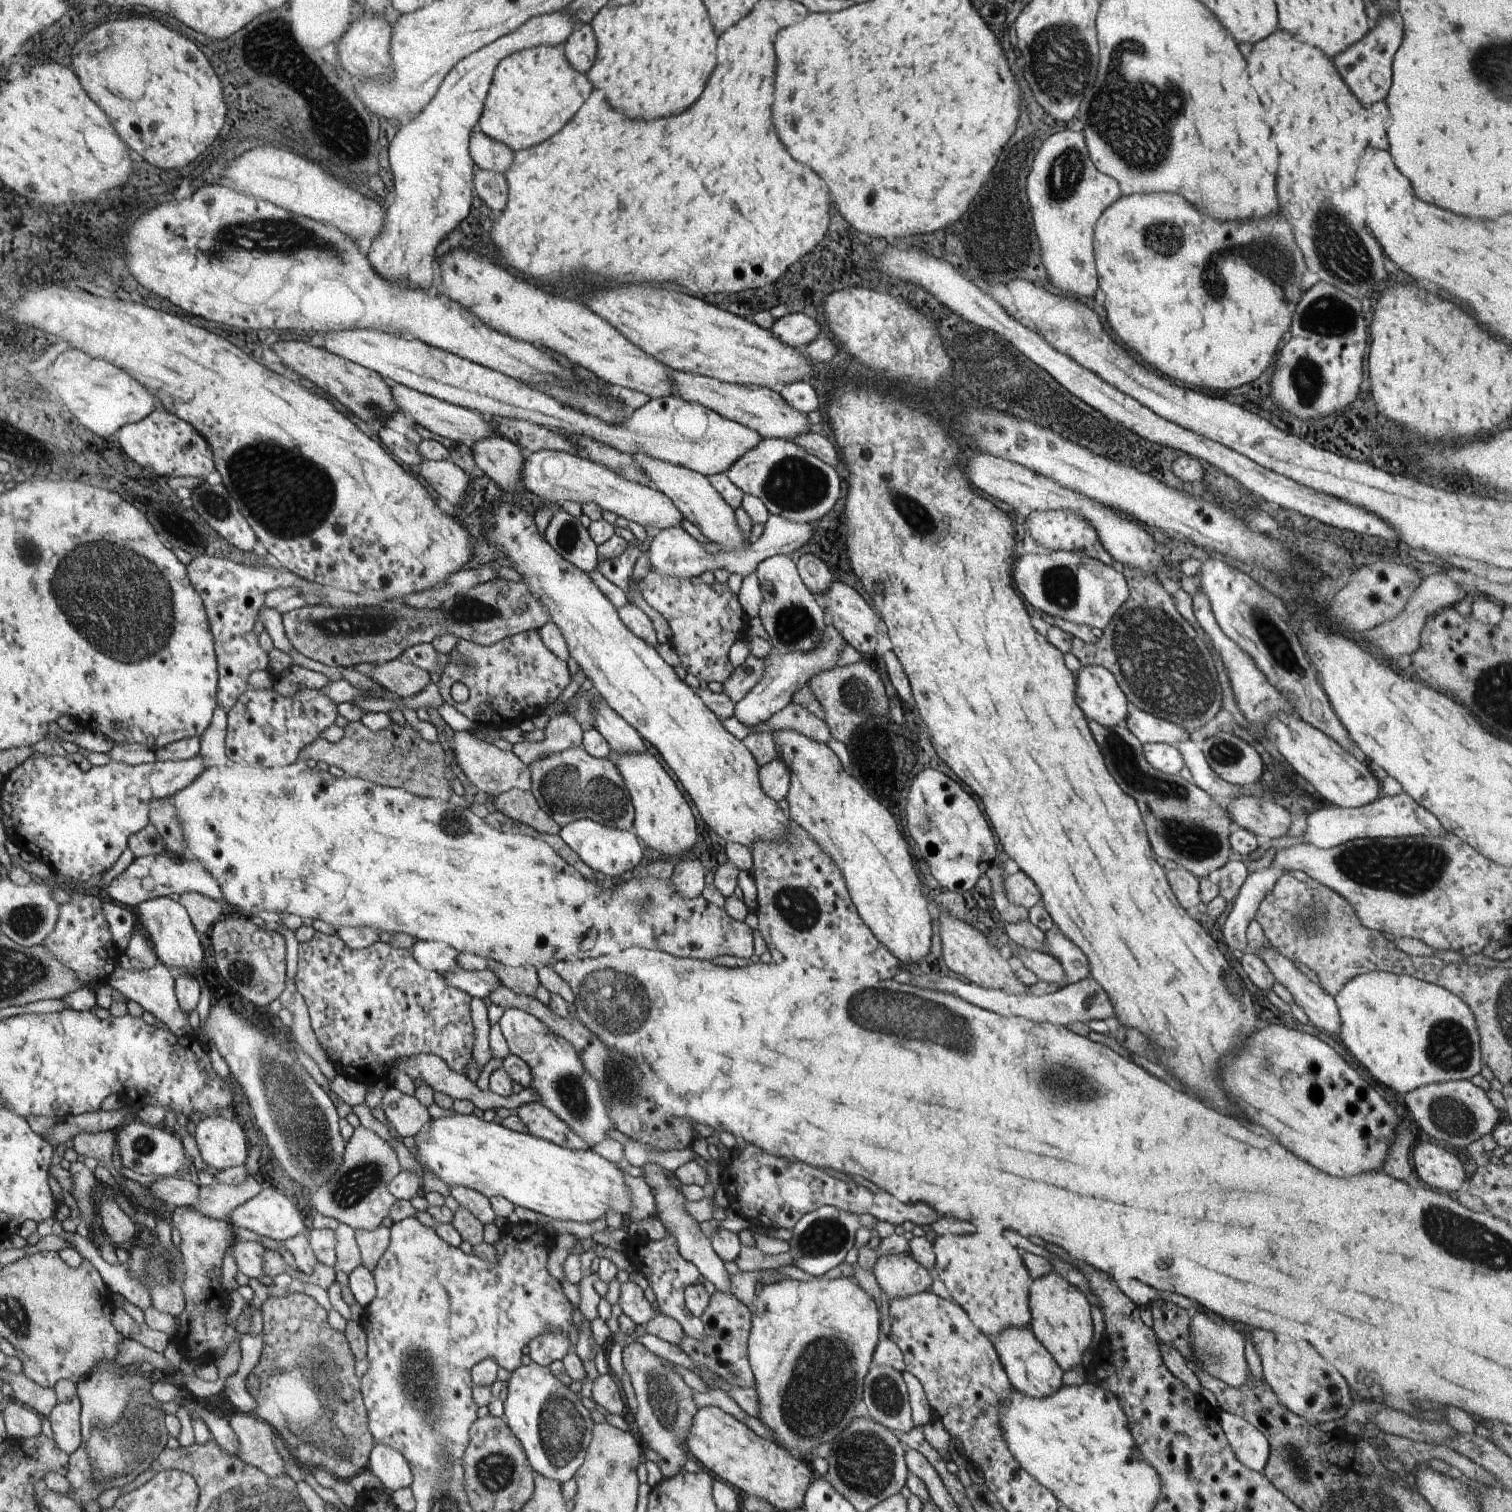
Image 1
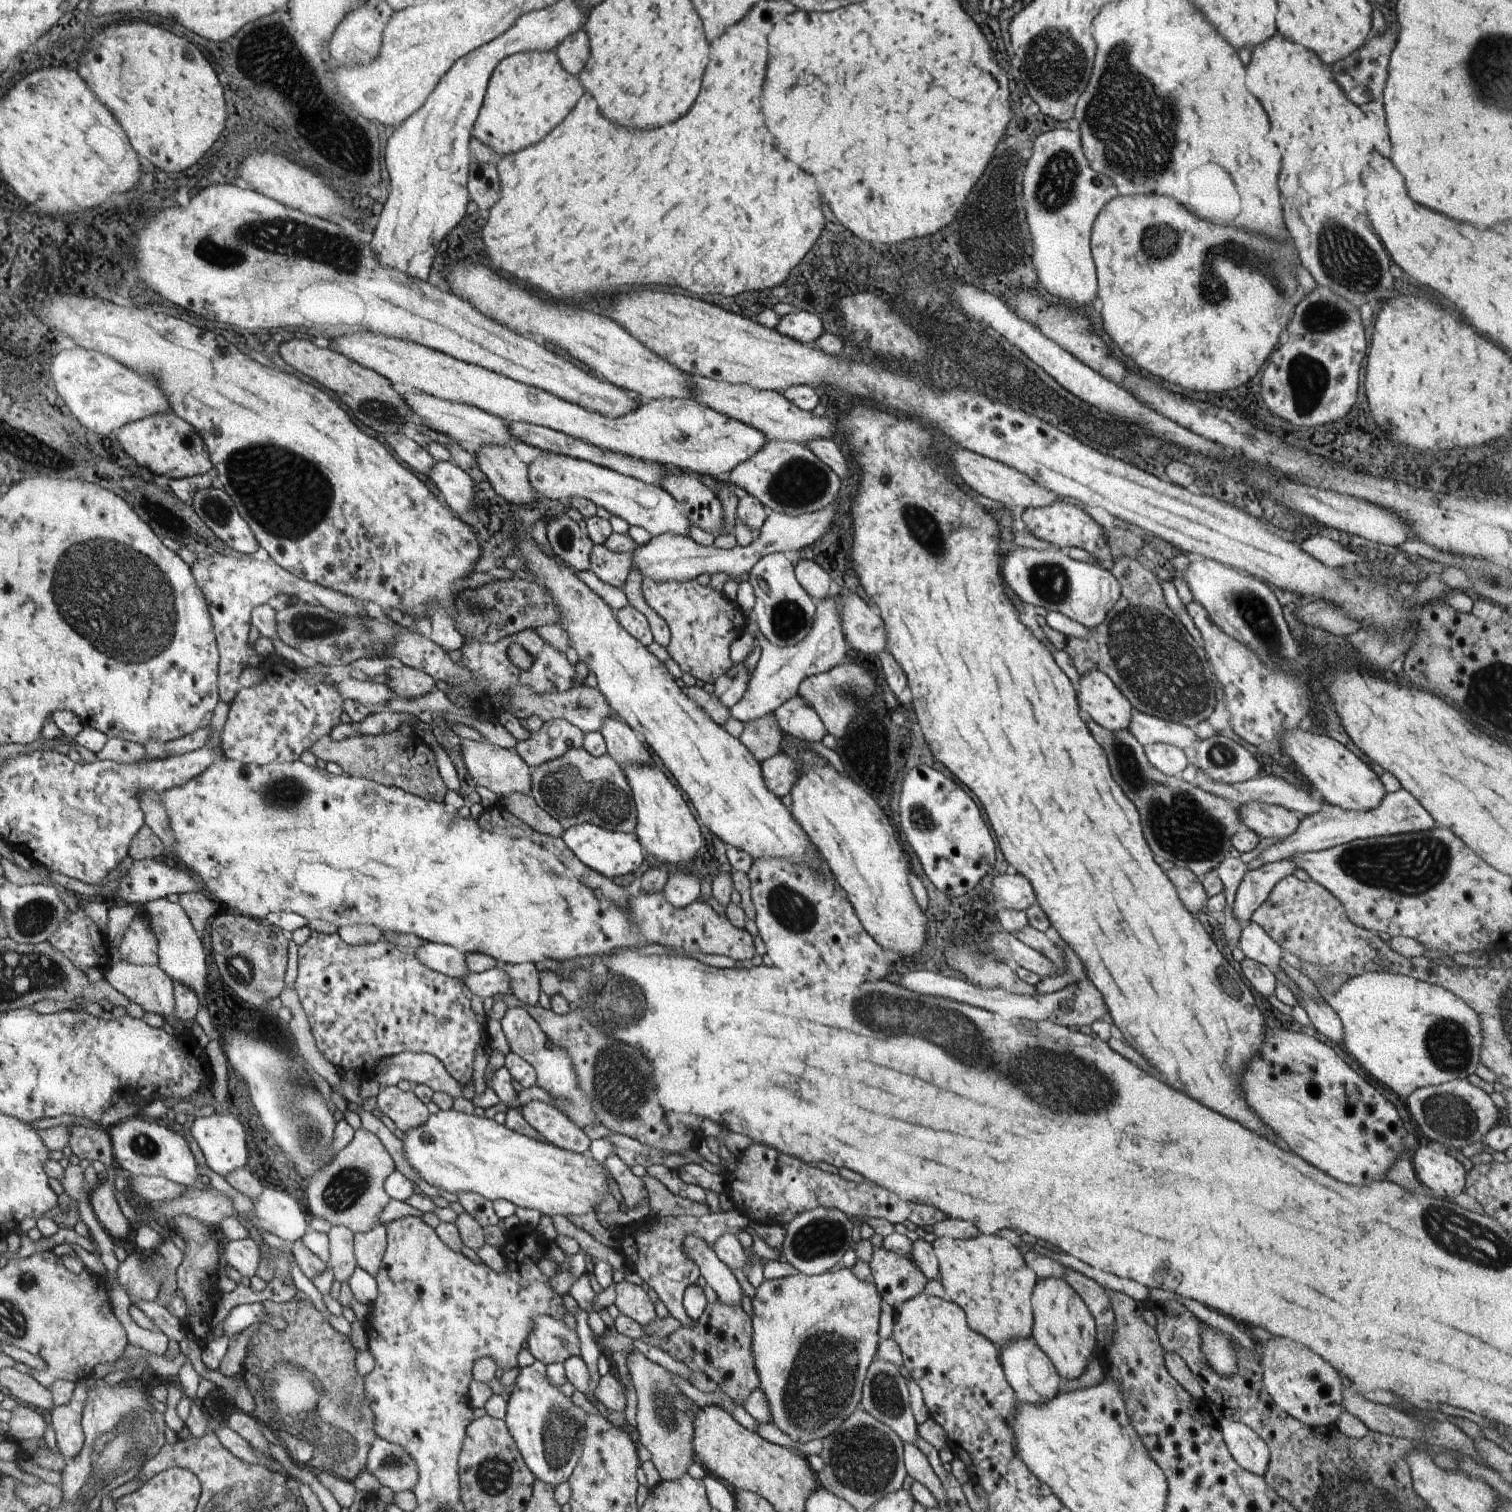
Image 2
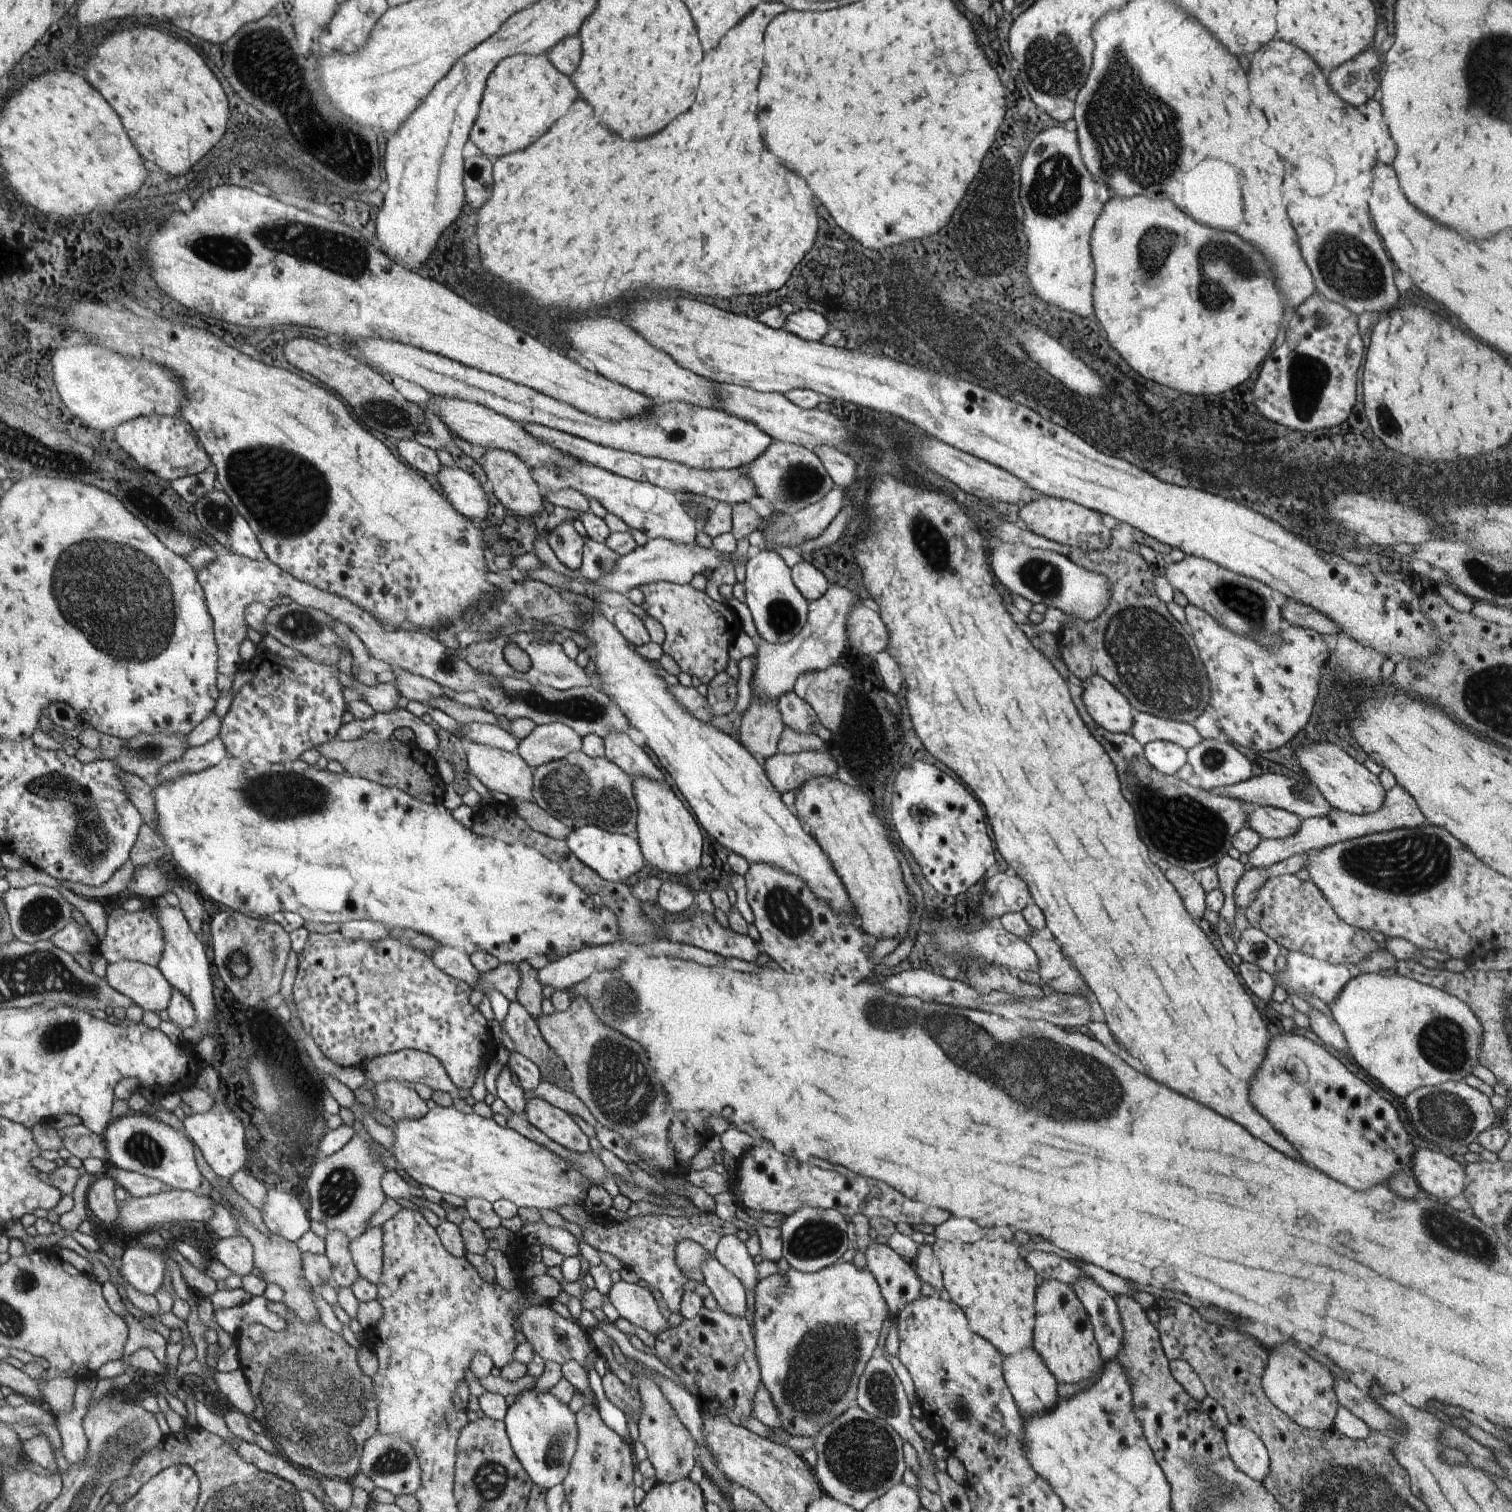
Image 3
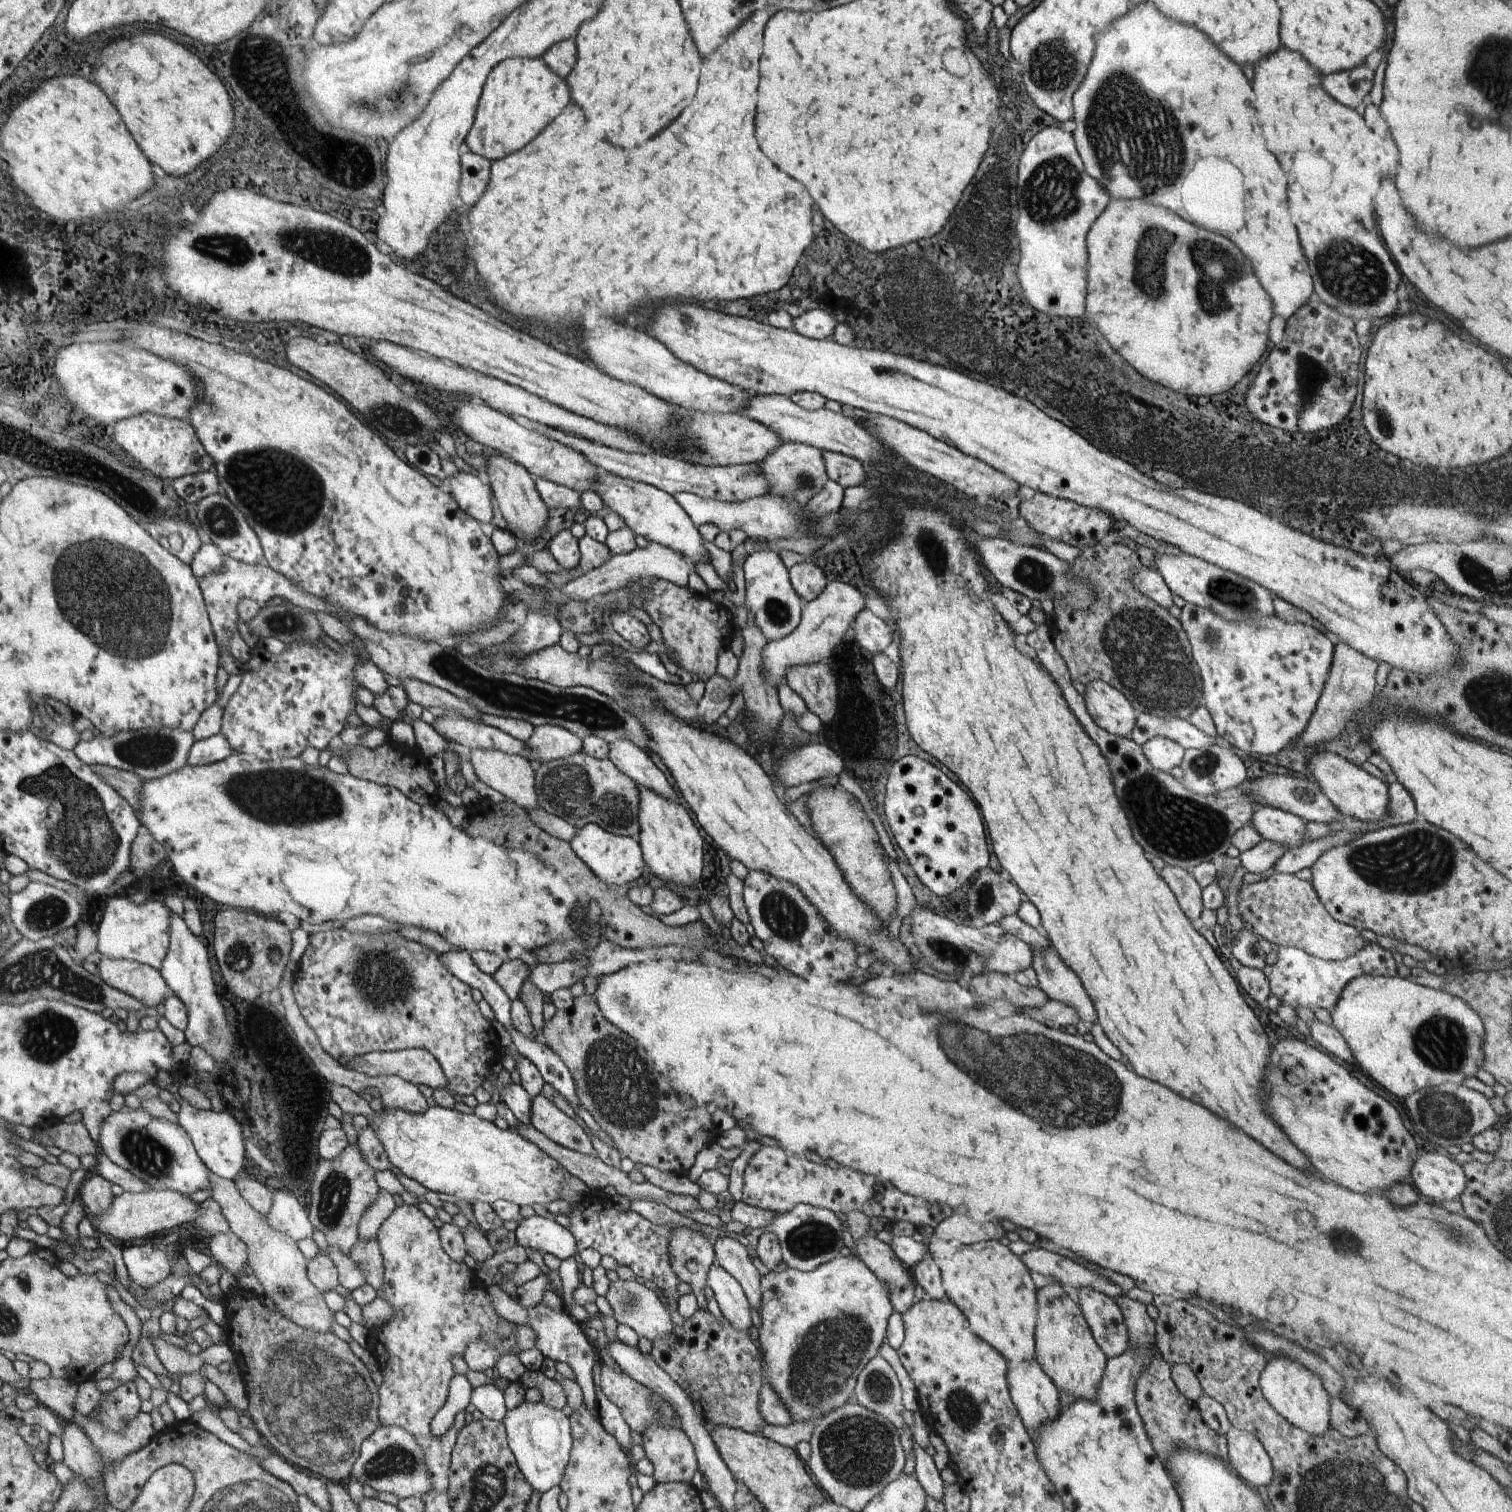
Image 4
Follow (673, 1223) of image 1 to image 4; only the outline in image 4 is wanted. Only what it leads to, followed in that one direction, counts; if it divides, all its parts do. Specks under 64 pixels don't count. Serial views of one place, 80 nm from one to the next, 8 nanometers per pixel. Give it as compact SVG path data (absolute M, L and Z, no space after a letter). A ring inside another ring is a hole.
M712 1265L708 1270L707 1286L714 1292L714 1299L722 1315L736 1330L749 1332L752 1327L752 1308L742 1286L724 1268Z

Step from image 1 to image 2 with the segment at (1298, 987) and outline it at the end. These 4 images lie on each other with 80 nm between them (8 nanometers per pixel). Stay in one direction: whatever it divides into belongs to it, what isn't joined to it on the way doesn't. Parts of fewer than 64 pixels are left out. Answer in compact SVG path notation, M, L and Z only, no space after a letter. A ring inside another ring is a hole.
M1300 991L1300 1005L1304 1008L1310 1022L1319 1034L1326 1036L1332 1042L1342 1046L1344 1042L1344 1030L1338 1014L1332 1010L1330 1004L1324 999L1314 1000L1312 996Z

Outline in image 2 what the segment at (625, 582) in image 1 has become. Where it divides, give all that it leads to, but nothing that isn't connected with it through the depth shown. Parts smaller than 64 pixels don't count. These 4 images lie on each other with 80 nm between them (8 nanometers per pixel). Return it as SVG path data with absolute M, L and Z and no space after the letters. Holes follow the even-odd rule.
M596 545L588 571L594 572L602 582L623 589L631 572L632 556L633 553L614 553L606 546Z

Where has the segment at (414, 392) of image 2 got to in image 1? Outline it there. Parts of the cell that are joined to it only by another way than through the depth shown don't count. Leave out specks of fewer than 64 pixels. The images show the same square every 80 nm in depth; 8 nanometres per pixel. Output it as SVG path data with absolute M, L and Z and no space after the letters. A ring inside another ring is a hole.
M396 384L391 388L393 398L398 403L398 412L410 416L416 424L420 424L426 430L434 432L438 436L446 437L452 440L453 443L462 442L465 446L472 448L475 443L483 441L484 438L498 435L498 430L489 417L480 414L479 411L469 410L462 406L443 402L438 398L428 394L410 389L404 385Z

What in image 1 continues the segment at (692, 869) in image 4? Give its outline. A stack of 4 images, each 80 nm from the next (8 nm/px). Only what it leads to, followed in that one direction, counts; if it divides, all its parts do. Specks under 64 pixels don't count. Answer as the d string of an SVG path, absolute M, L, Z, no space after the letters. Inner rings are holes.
M646 750L646 752L611 754L610 758L618 766L632 795L632 802L635 803L636 834L639 834L650 848L665 855L688 856L688 853L684 855L684 852L690 852L698 836L696 820L684 794L678 790L676 782L668 776L668 772L656 760L656 756L656 753Z

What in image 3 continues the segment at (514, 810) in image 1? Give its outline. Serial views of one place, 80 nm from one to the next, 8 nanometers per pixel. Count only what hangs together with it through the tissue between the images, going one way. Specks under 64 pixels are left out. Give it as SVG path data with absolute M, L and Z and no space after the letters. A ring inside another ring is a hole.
M514 800L511 803L520 817L526 819L528 826L533 830L558 840L566 840L566 836L570 834L570 828L566 828L558 818L552 818L552 814L548 814L535 802Z

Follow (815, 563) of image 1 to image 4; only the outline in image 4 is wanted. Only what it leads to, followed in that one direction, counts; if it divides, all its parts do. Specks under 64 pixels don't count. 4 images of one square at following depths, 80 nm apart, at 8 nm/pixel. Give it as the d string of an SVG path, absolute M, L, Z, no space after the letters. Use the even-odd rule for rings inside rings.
M807 560L789 570L790 584L804 604L815 600L822 592L827 579L821 568Z

